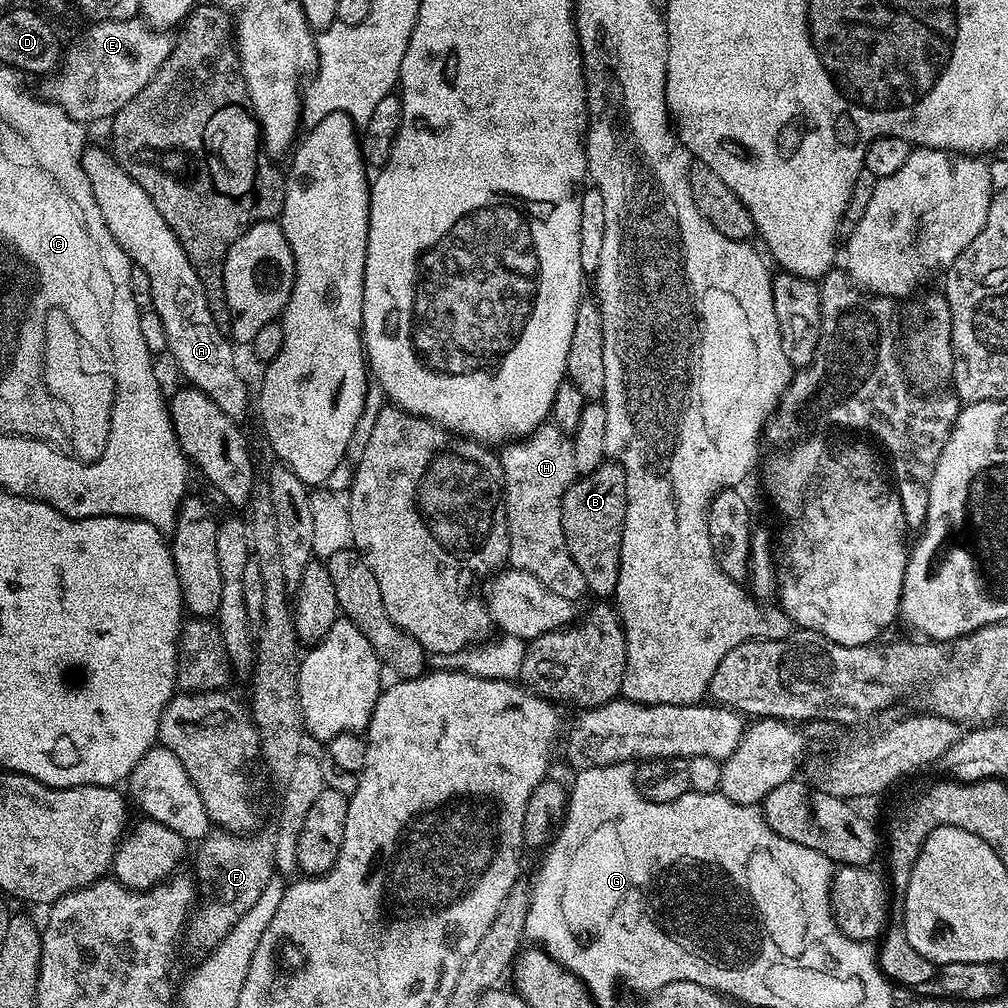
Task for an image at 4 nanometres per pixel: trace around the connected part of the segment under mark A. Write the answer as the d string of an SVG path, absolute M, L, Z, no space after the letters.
M86 147L81 155L82 170L93 187L106 230L110 230L114 242L118 242L129 261L146 270L150 278L151 311L162 318L170 356L176 359L181 374L191 387L202 390L202 394L206 394L206 398L210 398L210 402L231 420L243 421L248 412L248 388L236 373L233 345L210 314L204 287L190 258L186 258L186 250L182 250L178 238L174 238L174 230L166 224L166 218L162 218L152 195L132 177L127 167L124 169L120 165L123 163L107 147L104 148Z

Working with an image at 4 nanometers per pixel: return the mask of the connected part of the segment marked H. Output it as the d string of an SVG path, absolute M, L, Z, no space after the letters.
M545 422L527 436L505 443L499 449L498 455L500 465L504 468L502 499L504 517L508 523L508 564L513 568L522 569L523 572L534 574L538 582L562 594L567 600L579 601L579 596L588 592L586 578L582 578L582 570L578 570L578 562L570 558L570 550L562 534L562 497L578 476L574 466L571 439L555 424Z

